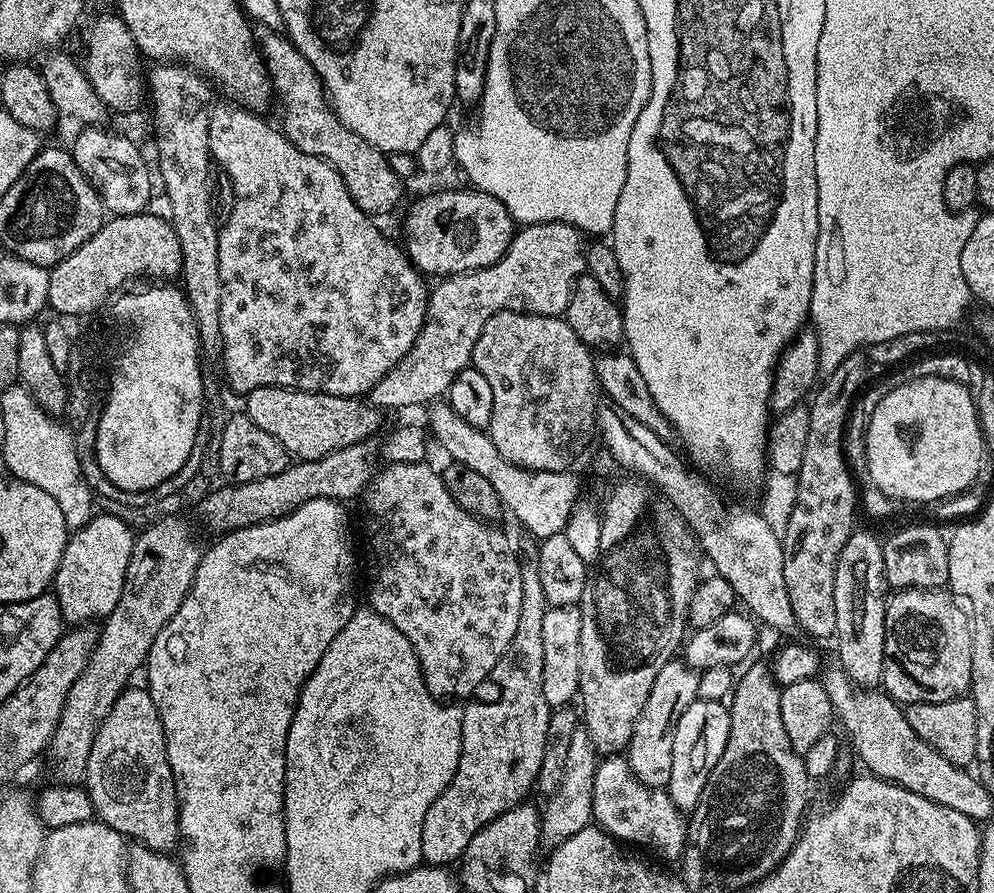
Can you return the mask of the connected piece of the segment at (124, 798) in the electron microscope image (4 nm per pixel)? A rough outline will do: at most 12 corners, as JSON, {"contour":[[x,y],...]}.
{"contour":[[125,688],[90,746],[93,813],[157,853],[181,839],[160,711]]}

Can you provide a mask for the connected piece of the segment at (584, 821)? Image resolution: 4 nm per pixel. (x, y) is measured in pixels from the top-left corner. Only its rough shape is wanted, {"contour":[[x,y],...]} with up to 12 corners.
{"contour":[[578,726],[562,783],[545,799],[540,839],[566,842],[593,823],[600,758]]}

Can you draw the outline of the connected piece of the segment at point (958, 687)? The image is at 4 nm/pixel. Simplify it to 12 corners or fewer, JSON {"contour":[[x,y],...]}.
{"contour":[[951,591],[888,597],[883,691],[907,706],[972,687]]}

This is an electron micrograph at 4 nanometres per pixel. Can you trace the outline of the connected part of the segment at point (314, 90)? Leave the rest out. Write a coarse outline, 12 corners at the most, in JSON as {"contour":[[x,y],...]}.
{"contour":[[287,35],[259,37],[282,131],[327,162],[369,216],[405,185],[388,156],[341,122]]}

